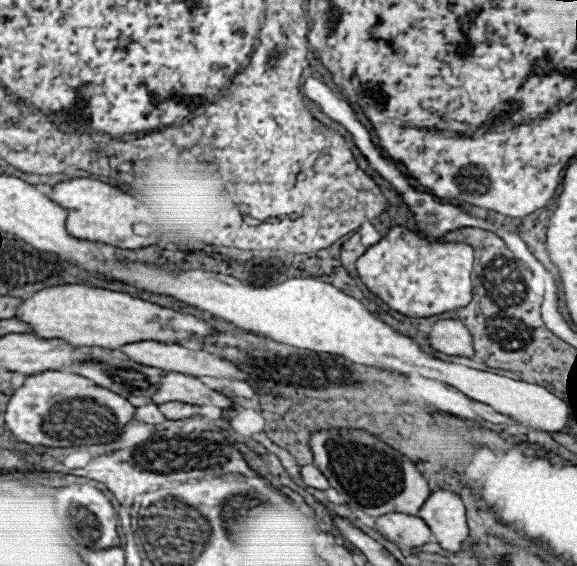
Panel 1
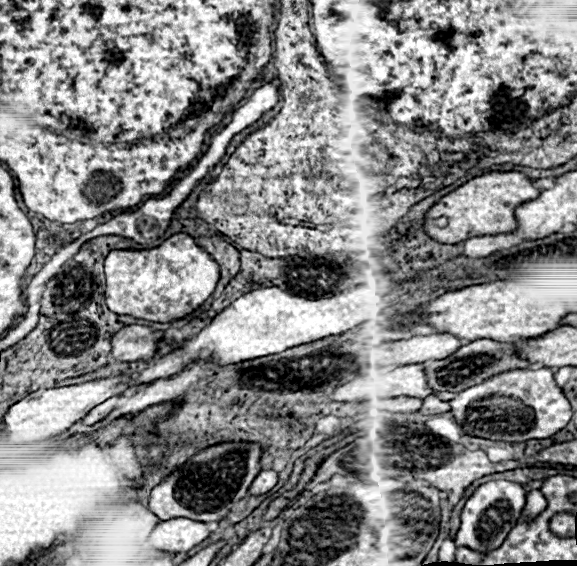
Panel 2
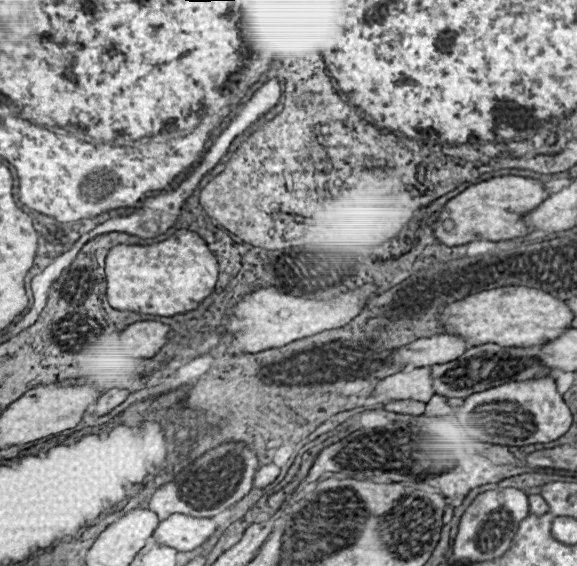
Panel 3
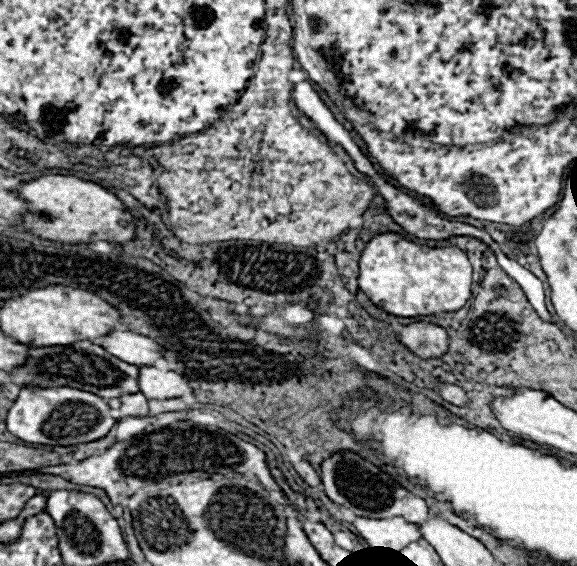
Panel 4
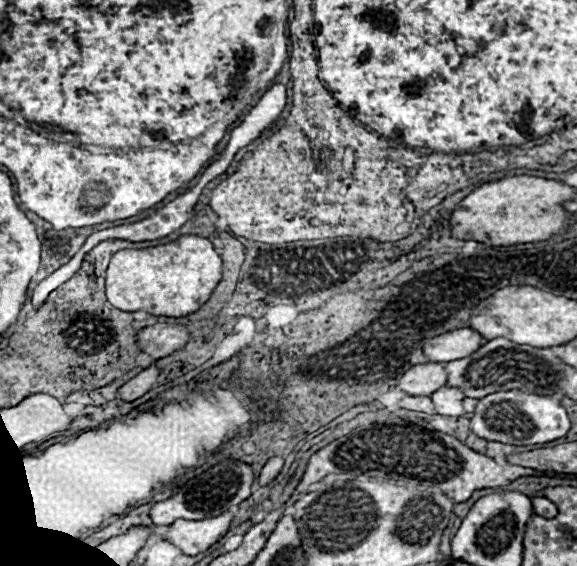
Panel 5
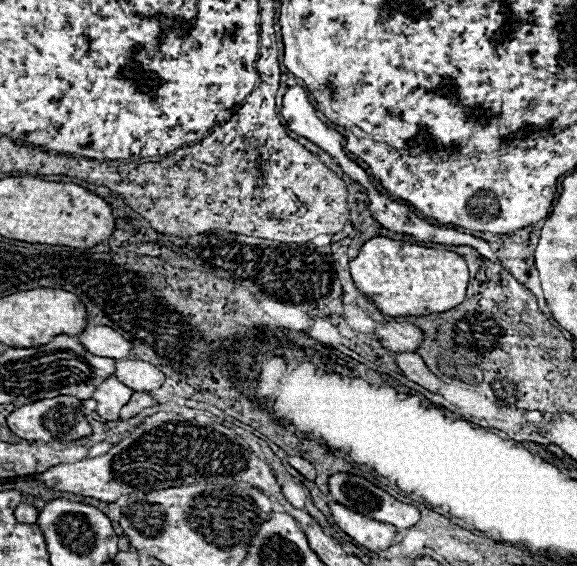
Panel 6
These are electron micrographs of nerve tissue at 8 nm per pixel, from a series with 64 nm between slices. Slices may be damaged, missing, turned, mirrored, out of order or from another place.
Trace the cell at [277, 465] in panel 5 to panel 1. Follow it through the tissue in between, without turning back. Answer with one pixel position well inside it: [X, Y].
[312, 477]

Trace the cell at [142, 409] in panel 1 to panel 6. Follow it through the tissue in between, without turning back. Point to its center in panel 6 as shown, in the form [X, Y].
[110, 395]

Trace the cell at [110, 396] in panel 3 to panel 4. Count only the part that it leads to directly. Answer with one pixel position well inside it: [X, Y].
[450, 394]

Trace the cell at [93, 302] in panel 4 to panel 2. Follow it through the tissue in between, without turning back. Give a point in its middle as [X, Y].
[510, 311]

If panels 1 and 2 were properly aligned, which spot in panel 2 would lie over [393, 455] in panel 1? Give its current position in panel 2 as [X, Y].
[183, 460]

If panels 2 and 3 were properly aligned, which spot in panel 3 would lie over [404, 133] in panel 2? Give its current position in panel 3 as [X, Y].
[404, 138]

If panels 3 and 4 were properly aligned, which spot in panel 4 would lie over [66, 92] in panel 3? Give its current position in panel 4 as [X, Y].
[510, 92]

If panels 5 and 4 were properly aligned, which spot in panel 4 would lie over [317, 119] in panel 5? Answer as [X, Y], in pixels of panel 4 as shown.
[259, 119]

